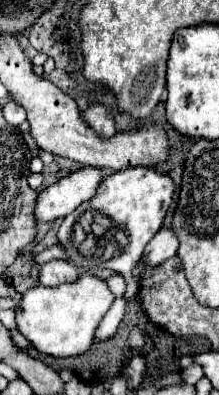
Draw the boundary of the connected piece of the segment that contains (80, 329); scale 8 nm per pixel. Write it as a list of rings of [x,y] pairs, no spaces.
[[[81,273],[77,281],[59,287],[31,287],[17,309],[17,329],[33,343],[39,353],[53,357],[73,357],[85,353],[105,313],[111,309],[115,297],[101,277]]]

